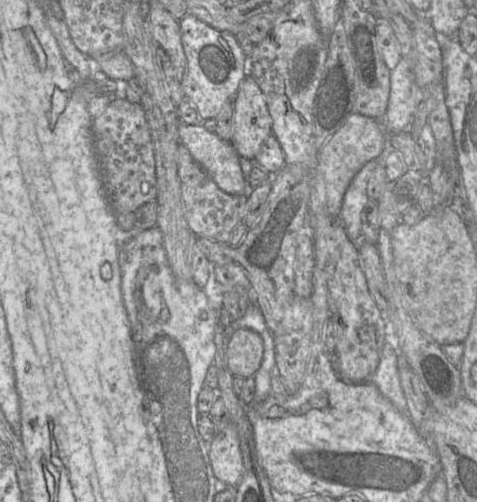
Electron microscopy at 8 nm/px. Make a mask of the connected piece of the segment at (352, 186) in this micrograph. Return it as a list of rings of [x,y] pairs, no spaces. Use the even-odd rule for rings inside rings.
[[[380,158],[366,162],[352,178],[343,197],[338,221],[355,243],[362,241],[361,212],[369,198],[366,192],[367,181],[380,162]]]

